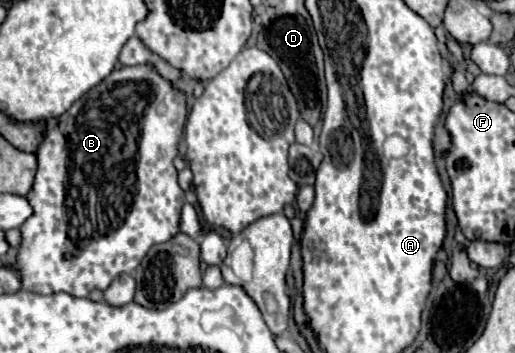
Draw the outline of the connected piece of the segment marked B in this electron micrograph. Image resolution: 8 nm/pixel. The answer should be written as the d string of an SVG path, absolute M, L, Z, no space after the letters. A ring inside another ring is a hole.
M144 65L114 69L58 119L58 125L46 133L36 149L38 173L28 193L34 215L20 227L24 241L18 251L18 273L26 291L66 291L76 297L88 297L92 289L104 291L116 275L132 273L152 245L164 243L178 233L184 191L178 185L172 159L178 155L186 115L184 95L174 93L166 79L156 75L150 65ZM122 147L136 147L136 155L132 155L134 149L122 153Z

